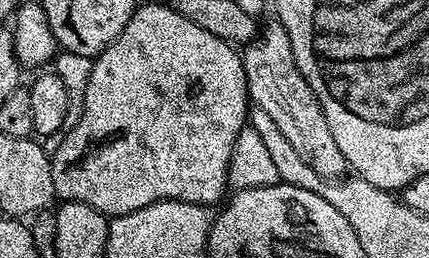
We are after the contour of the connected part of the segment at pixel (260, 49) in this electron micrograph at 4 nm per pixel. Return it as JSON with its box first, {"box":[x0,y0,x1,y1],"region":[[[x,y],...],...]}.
{"box":[242,20,349,180],"region":[[[271,20],[268,26],[264,25],[255,41],[242,51],[242,55],[250,101],[258,109],[267,113],[269,120],[273,120],[273,124],[277,124],[281,136],[285,136],[285,140],[293,144],[293,152],[297,152],[297,156],[301,156],[301,160],[305,160],[305,164],[309,164],[313,172],[317,172],[328,180],[338,180],[344,177],[349,170],[345,156],[341,156],[341,148],[337,148],[337,140],[333,140],[333,132],[329,132],[329,120],[325,120],[325,112],[313,88],[309,88],[305,76],[301,76],[297,68],[297,60],[293,60],[293,44],[280,22]]]}

